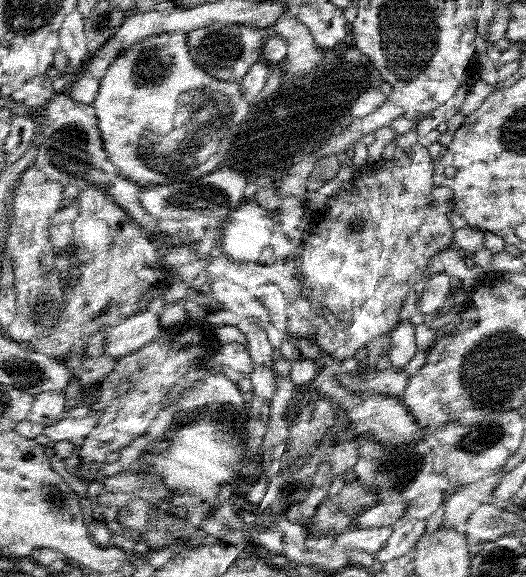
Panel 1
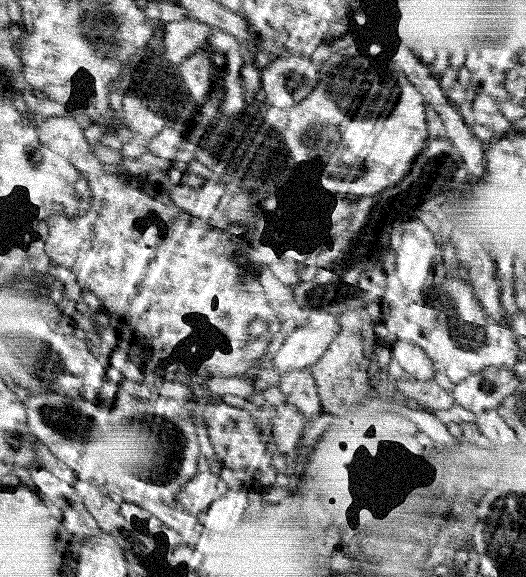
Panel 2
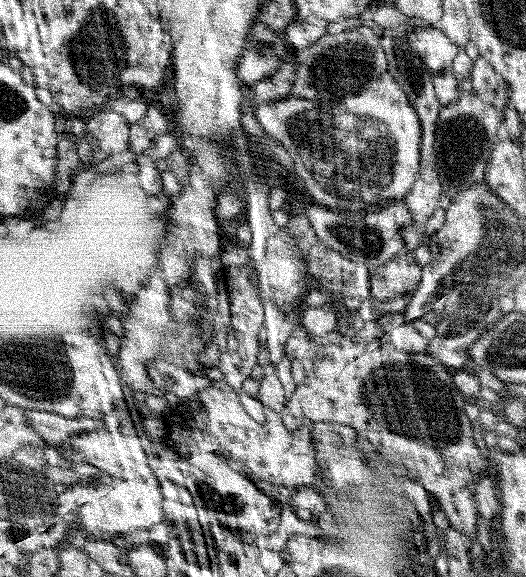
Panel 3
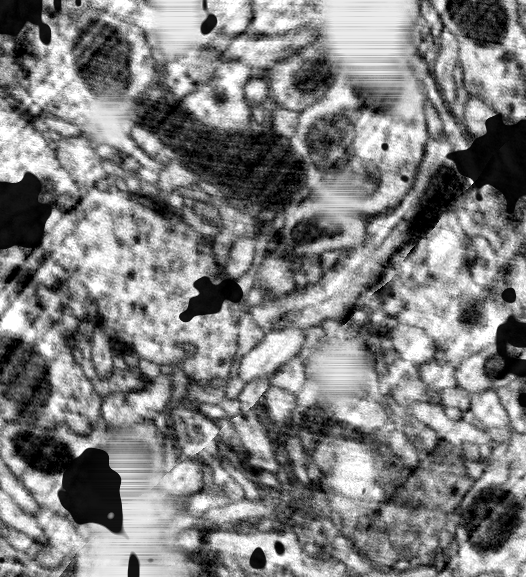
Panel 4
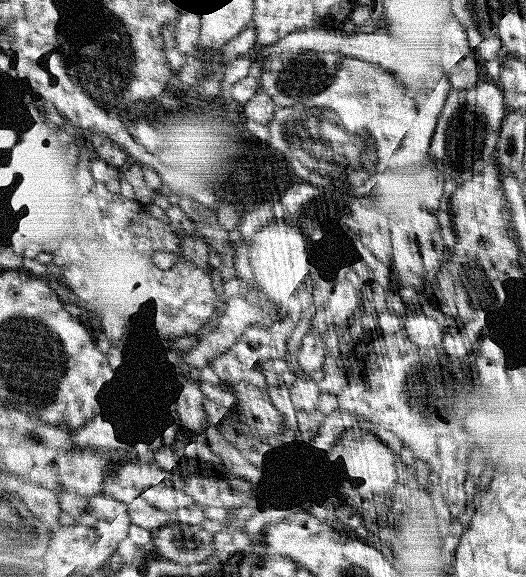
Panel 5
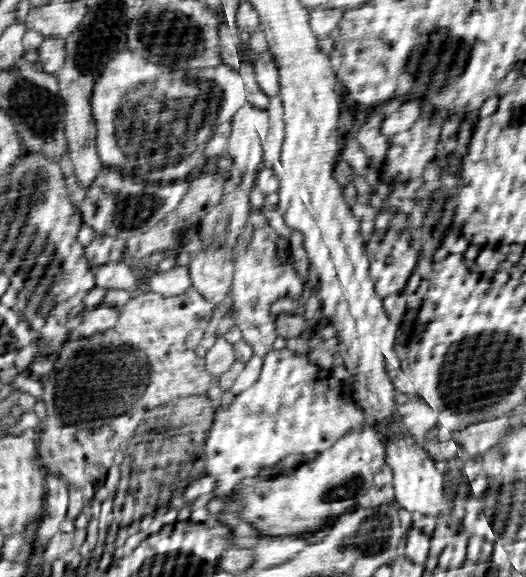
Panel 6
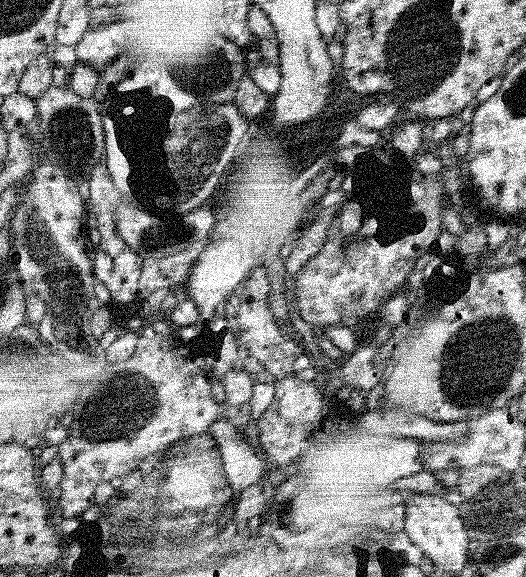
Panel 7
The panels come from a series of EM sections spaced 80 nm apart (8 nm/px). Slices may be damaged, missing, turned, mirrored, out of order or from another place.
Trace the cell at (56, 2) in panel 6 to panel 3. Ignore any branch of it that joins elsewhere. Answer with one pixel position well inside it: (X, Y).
(437, 52)

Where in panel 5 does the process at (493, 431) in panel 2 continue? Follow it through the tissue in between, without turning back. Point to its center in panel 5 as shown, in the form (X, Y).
(494, 375)

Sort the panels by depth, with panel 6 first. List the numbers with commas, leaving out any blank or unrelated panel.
6, 3, 7, 5, 1, 4, 2

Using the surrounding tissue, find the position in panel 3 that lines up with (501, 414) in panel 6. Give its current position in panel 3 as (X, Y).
(12, 403)

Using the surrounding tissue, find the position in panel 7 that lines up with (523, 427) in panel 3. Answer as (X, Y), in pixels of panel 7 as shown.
(8, 430)

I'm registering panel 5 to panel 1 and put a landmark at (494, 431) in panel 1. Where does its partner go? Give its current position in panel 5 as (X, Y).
(24, 429)

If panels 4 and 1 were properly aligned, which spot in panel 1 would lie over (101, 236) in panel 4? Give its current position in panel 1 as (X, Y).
(403, 240)

